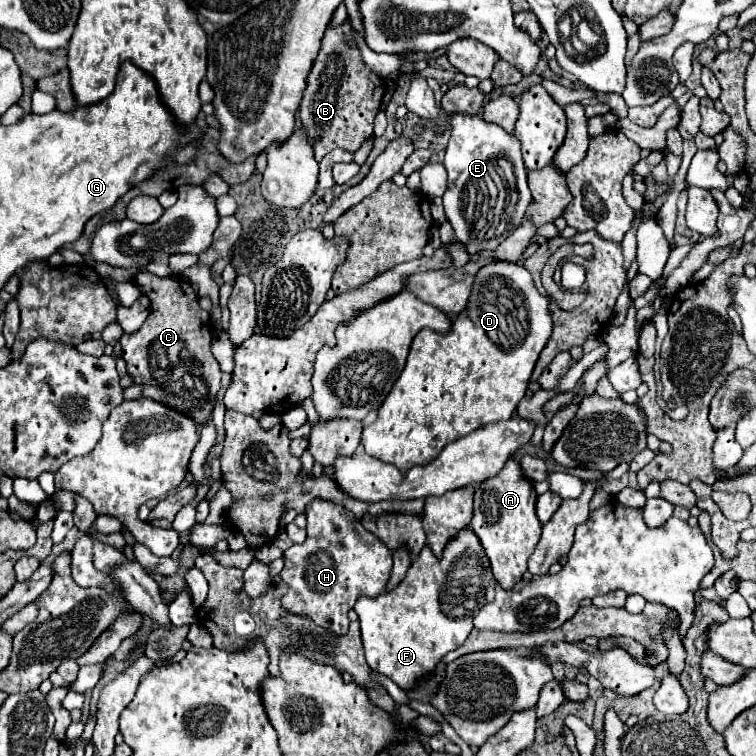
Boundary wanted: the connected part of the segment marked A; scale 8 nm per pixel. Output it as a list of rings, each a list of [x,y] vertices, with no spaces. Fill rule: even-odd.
[[[515,458],[507,460],[507,466],[495,476],[481,482],[475,490],[475,514],[471,518],[471,530],[479,536],[489,560],[495,580],[503,588],[513,588],[527,570],[527,560],[533,554],[541,538],[541,522],[535,514],[537,492],[533,482],[523,478],[519,462]]]

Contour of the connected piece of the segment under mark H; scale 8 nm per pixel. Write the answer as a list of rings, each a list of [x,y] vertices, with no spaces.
[[[323,498],[311,500],[305,508],[305,514],[307,514],[307,540],[303,544],[293,544],[283,554],[285,568],[281,570],[281,578],[283,582],[289,584],[289,592],[283,596],[281,602],[285,610],[293,614],[305,614],[315,624],[329,628],[335,634],[345,634],[349,628],[347,612],[355,606],[355,600],[361,594],[377,596],[385,590],[387,578],[391,574],[393,554],[387,548],[387,544],[383,544],[383,540],[379,540],[375,534],[367,532],[367,528],[353,514],[349,514],[349,510],[331,500]]]

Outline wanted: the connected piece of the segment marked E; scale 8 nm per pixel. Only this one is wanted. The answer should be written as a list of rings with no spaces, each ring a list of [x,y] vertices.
[[[413,78],[407,92],[407,108],[419,118],[437,120],[441,114],[451,130],[445,152],[445,168],[449,186],[443,194],[445,214],[455,230],[457,240],[469,254],[495,250],[521,222],[531,202],[527,186],[527,168],[521,158],[521,146],[515,134],[507,134],[501,126],[487,122],[479,114],[447,114],[437,108],[435,94],[425,80]]]

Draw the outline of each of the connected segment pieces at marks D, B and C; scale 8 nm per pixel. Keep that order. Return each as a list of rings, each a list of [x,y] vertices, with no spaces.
[[[505,260],[485,264],[475,274],[467,308],[453,318],[449,332],[439,334],[423,328],[413,338],[407,364],[379,408],[379,418],[363,428],[361,442],[365,452],[407,472],[415,464],[433,462],[449,442],[455,442],[489,422],[513,418],[519,400],[525,396],[535,362],[547,344],[547,338],[551,338],[551,326],[549,300],[537,292],[533,276],[525,266]]]
[[[349,20],[337,28],[325,30],[301,102],[301,120],[315,146],[315,158],[321,160],[333,148],[357,152],[363,142],[371,140],[373,118],[381,108],[383,94],[385,82],[361,60],[359,48],[353,44]]]
[[[139,272],[133,284],[149,298],[151,312],[137,332],[123,334],[119,340],[127,372],[135,378],[135,384],[143,386],[143,396],[191,416],[197,424],[205,424],[211,418],[221,380],[219,362],[209,350],[211,314],[199,308],[199,296],[181,276],[159,278],[151,272]]]

